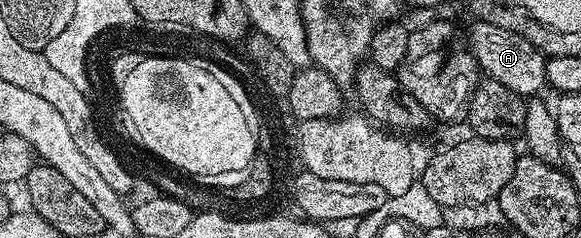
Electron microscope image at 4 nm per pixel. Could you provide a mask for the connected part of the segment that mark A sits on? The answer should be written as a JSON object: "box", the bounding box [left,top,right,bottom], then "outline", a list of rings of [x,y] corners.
{"box":[466,20,548,98],"outline":[[[476,20],[473,25],[473,28],[466,32],[466,43],[473,54],[476,55],[476,64],[479,66],[481,73],[487,79],[502,82],[502,86],[514,90],[514,94],[525,98],[539,97],[540,91],[545,91],[548,82],[546,78],[548,60],[544,53],[539,52],[534,46],[530,46],[530,42],[526,42],[526,38],[522,38],[522,34],[514,34],[511,30],[502,30],[502,26],[494,26],[485,20]]]}

